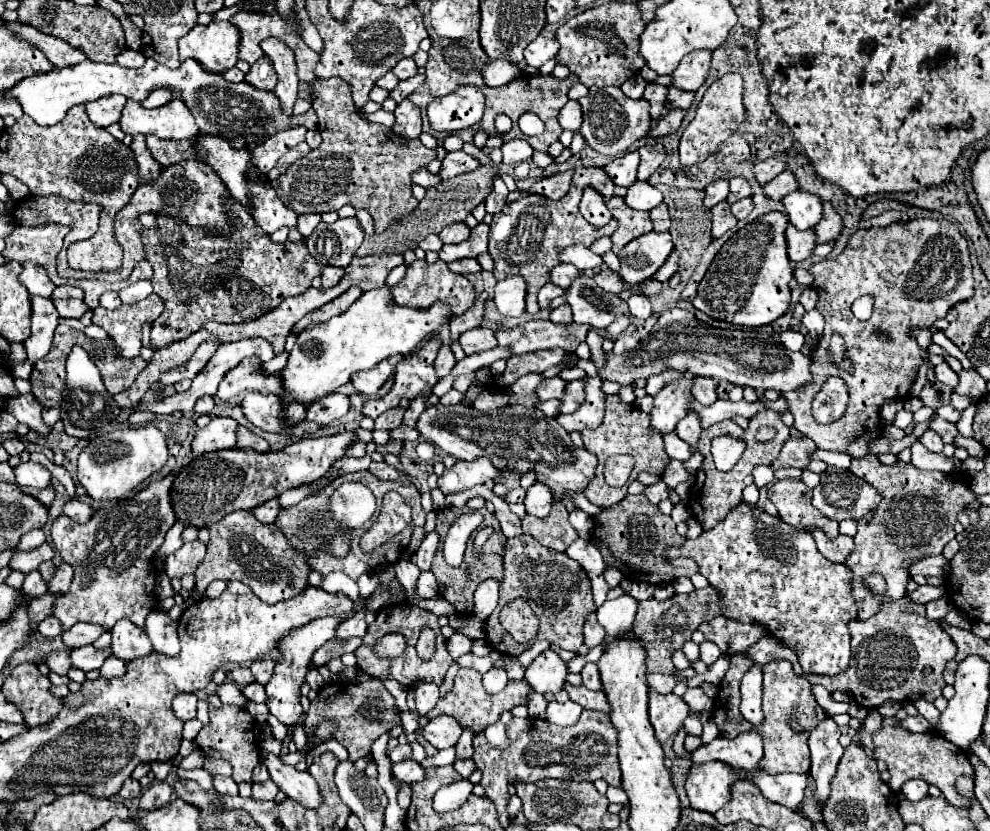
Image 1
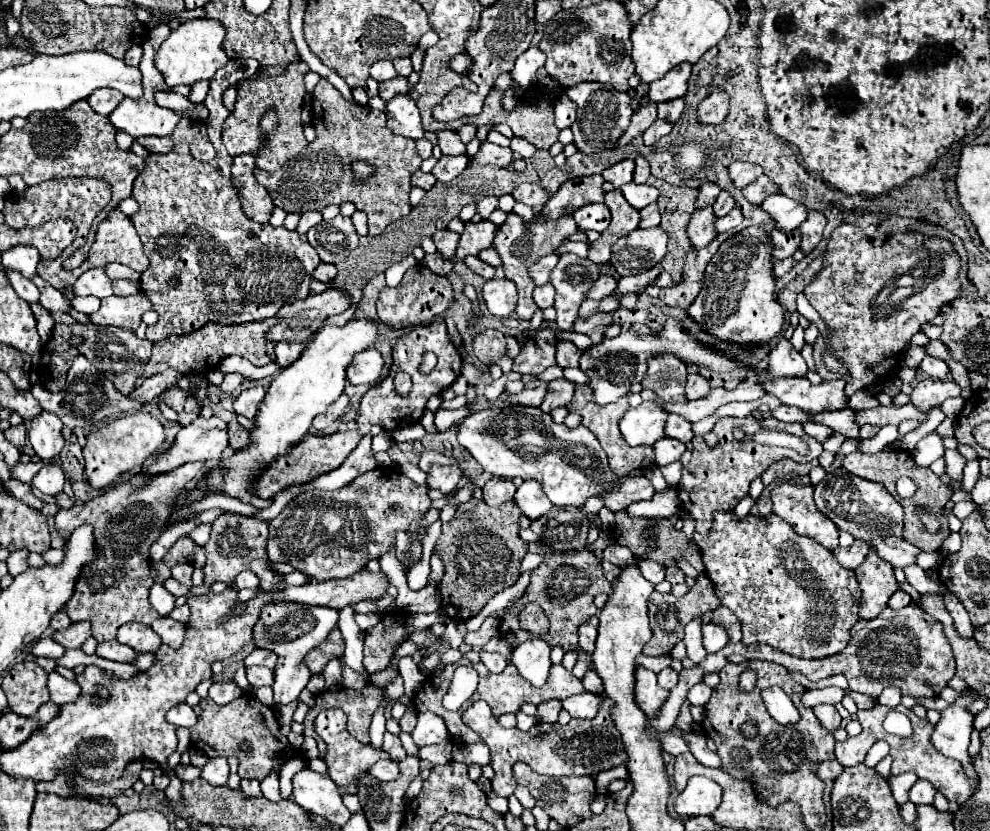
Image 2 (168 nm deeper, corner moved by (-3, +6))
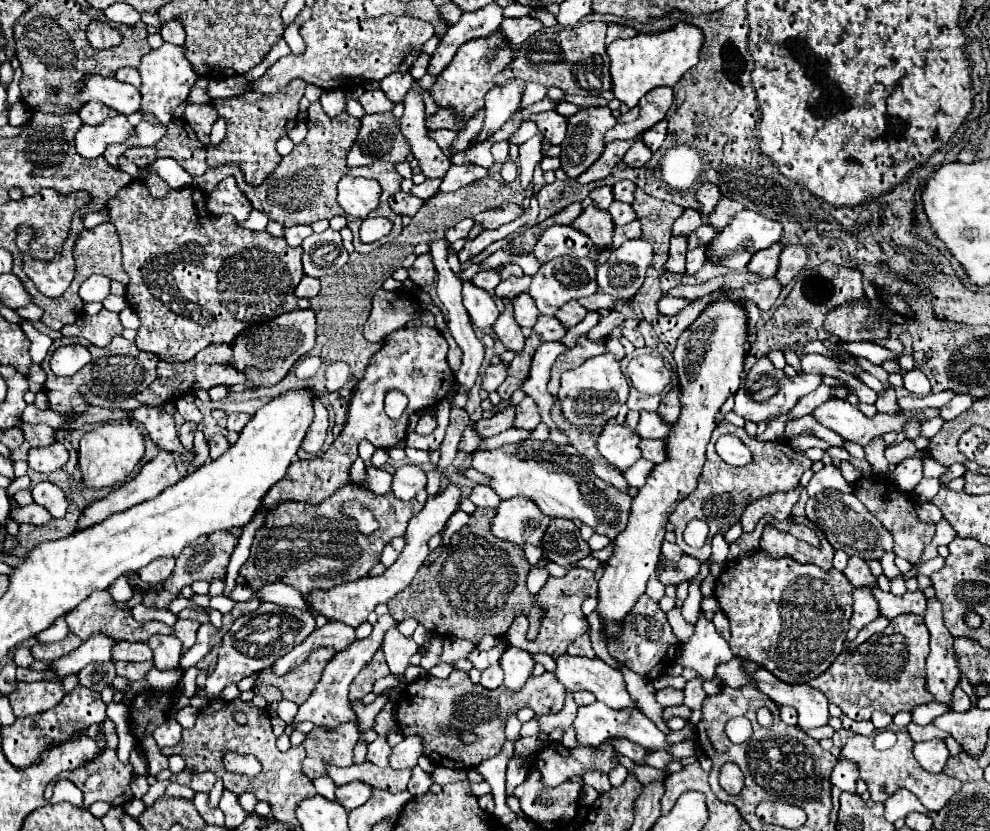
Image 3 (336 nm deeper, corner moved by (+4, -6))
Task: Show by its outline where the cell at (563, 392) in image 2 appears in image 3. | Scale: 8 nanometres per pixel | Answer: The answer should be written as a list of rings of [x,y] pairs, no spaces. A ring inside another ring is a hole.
[[[526,397],[520,405],[518,405],[518,411],[516,411],[516,421],[514,421],[514,427],[520,427],[520,429],[536,429],[538,423],[540,423],[540,413],[538,413],[538,407],[536,403],[532,401],[532,397]]]

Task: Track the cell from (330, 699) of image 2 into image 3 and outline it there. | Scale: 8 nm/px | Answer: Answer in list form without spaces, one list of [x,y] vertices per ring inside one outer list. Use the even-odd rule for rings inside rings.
[[[354,721],[342,723],[334,729],[326,727],[314,727],[312,733],[306,735],[304,739],[304,749],[306,749],[306,759],[304,759],[304,775],[308,779],[316,779],[324,775],[324,761],[332,761],[340,767],[352,765],[354,755],[352,747],[358,741],[358,727]]]

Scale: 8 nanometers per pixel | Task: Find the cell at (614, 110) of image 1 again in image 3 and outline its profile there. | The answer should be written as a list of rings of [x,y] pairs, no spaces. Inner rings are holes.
[[[584,107],[568,117],[566,139],[562,141],[562,169],[568,177],[584,173],[604,151],[604,133],[616,125],[608,107]]]

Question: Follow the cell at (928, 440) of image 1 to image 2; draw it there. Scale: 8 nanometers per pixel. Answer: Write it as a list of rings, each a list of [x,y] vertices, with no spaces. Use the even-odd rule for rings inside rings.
[[[935,431],[929,433],[927,437],[923,437],[911,453],[911,459],[915,461],[915,465],[919,467],[929,467],[935,459],[943,457],[943,445],[941,445],[941,435],[937,435]]]

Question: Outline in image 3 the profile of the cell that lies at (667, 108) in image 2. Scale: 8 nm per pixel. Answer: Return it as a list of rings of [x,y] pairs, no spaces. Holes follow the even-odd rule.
[[[660,121],[660,125],[654,125],[652,129],[648,129],[648,133],[642,135],[642,141],[652,149],[652,151],[658,151],[658,147],[664,143],[664,137],[666,137],[666,125],[668,121]]]

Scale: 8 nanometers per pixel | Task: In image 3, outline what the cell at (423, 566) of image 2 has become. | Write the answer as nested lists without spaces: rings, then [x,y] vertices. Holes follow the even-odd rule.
[[[386,613],[384,617],[378,617],[378,623],[374,625],[374,631],[372,631],[370,637],[366,637],[362,641],[358,639],[352,645],[348,645],[344,651],[336,653],[336,657],[326,665],[326,669],[322,673],[322,679],[316,685],[314,693],[308,697],[306,703],[300,705],[296,721],[312,721],[314,725],[322,725],[322,727],[330,727],[330,729],[344,723],[344,721],[356,721],[356,715],[352,713],[350,701],[348,701],[348,687],[350,687],[352,679],[360,673],[360,669],[372,659],[376,649],[382,645],[386,631],[396,627],[396,625],[398,625],[398,621],[390,613]]]

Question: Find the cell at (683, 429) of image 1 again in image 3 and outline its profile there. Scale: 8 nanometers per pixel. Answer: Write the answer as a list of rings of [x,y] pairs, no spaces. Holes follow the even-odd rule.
[[[642,439],[640,449],[642,449],[642,457],[646,457],[654,463],[662,463],[668,459],[666,441],[662,441],[662,439]]]

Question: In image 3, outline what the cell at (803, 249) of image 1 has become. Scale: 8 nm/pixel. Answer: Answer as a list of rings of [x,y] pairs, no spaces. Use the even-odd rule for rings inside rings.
[[[776,243],[776,245],[768,247],[768,249],[758,251],[758,253],[750,259],[748,269],[750,269],[752,273],[762,275],[764,279],[774,277],[776,271],[778,271],[778,265],[780,265],[780,253],[782,253],[782,249],[784,249],[784,247],[782,247],[780,243]]]

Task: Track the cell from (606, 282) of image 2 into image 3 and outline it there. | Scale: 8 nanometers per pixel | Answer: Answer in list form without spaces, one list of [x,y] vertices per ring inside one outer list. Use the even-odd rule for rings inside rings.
[[[568,301],[564,307],[560,307],[560,313],[556,313],[556,317],[560,317],[560,321],[564,321],[568,327],[574,327],[586,317],[586,313],[588,309],[582,307],[578,301]]]

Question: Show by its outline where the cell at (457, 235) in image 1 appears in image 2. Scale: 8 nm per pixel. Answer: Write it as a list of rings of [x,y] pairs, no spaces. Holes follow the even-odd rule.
[[[443,229],[443,231],[433,233],[431,239],[437,245],[437,253],[441,253],[447,259],[455,257],[455,249],[457,249],[457,241],[459,241],[459,235],[457,233],[453,233],[449,229]]]

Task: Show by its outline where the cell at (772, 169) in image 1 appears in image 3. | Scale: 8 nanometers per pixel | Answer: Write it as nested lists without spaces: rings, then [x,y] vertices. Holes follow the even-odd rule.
[[[704,183],[700,189],[698,189],[698,201],[700,201],[700,213],[702,217],[708,217],[714,207],[718,205],[718,201],[722,199],[722,193],[720,189],[714,185],[714,183]]]

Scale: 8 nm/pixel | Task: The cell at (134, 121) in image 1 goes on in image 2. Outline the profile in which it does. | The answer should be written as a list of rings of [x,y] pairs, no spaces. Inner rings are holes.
[[[123,99],[107,117],[115,131],[129,133],[131,137],[143,135],[171,135],[181,121],[171,109],[159,107],[153,99]]]

